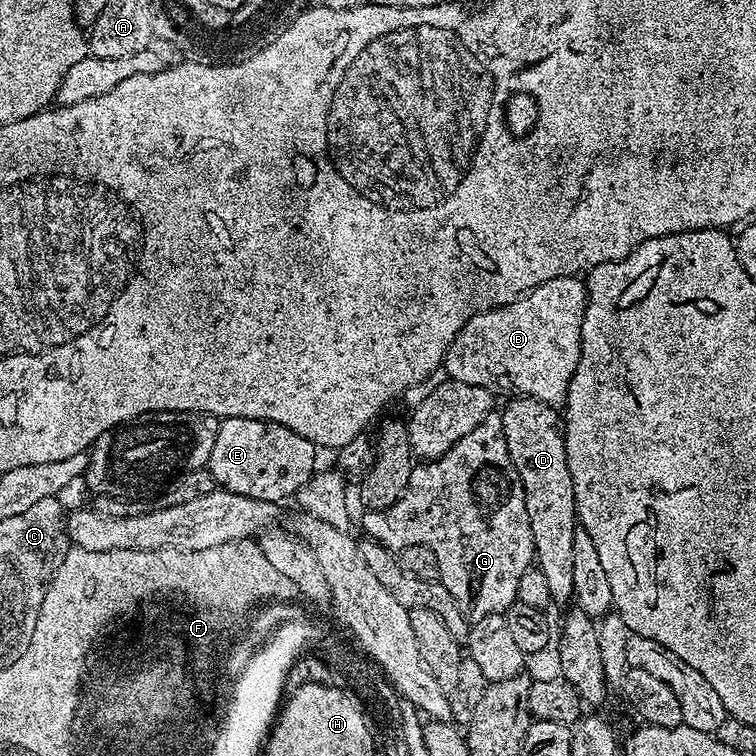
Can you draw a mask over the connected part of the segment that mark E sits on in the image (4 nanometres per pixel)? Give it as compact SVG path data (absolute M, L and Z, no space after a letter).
M225 416L220 420L207 470L225 492L279 504L287 496L295 497L314 475L318 468L316 455L315 444L302 438L302 434L286 430L286 426L269 420Z

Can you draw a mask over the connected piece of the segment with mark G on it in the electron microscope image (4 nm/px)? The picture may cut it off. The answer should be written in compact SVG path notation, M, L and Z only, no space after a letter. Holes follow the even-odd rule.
M499 414L486 417L482 426L474 426L474 430L470 430L470 434L466 434L466 438L454 442L454 446L450 446L450 450L446 450L446 454L442 454L437 460L417 463L410 474L408 489L398 498L396 504L384 511L369 511L364 517L366 517L364 528L368 531L365 533L372 538L381 535L380 528L409 528L412 531L413 542L432 551L432 556L436 559L437 574L435 573L435 575L438 577L438 583L446 586L446 590L450 590L450 598L454 598L458 610L462 610L464 619L469 622L477 622L488 616L507 613L508 609L517 603L518 584L522 582L522 576L528 572L529 568L533 567L536 558L534 534L530 534L530 514L526 514L526 494L522 490L522 478L518 478L518 470L514 466L514 462L510 462L510 450L506 446L506 430L502 426L502 418ZM476 452L480 452L480 460L472 460L475 458Z

